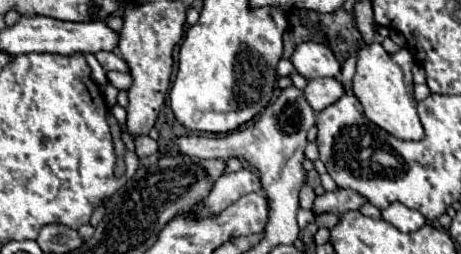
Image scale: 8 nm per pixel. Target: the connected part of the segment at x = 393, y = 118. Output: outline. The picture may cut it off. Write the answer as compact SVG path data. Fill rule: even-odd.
M366 44L356 54L356 74L352 80L354 96L364 106L368 120L394 134L400 140L422 140L424 128L416 112L414 82L412 82L414 56L402 48L396 54L388 54L380 44Z

